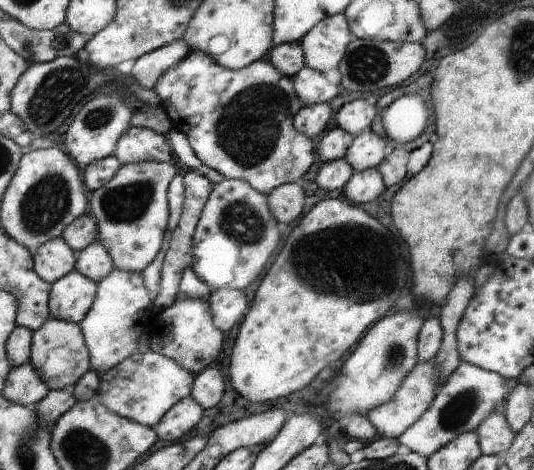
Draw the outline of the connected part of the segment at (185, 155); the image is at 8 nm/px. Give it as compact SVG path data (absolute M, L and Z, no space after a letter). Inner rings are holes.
M172 128L170 140L172 140L172 146L176 148L176 154L178 154L180 162L182 162L186 168L190 168L190 172L200 172L202 176L208 176L216 186L226 180L226 176L224 176L222 172L218 172L218 170L206 166L204 160L198 158L198 154L194 152L194 148L192 148L192 144L190 144L190 140L188 140L188 136L186 136L184 132Z

